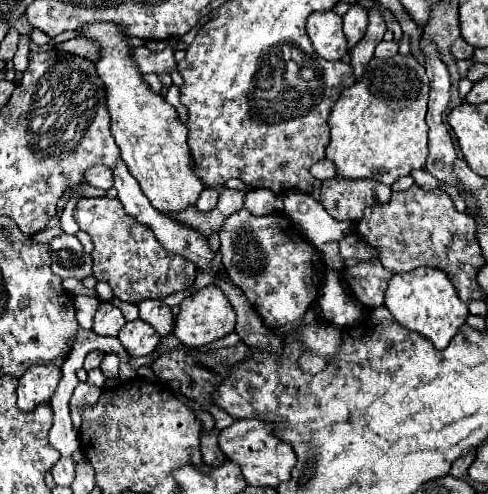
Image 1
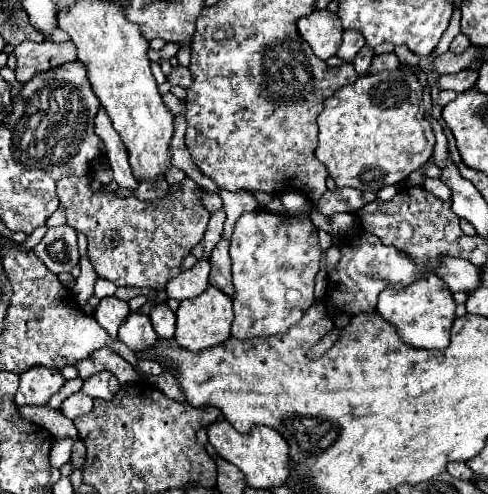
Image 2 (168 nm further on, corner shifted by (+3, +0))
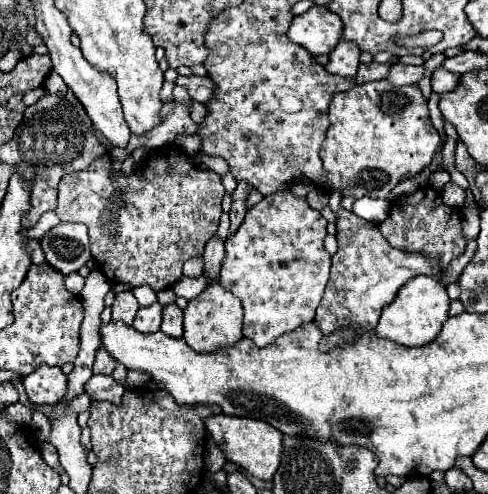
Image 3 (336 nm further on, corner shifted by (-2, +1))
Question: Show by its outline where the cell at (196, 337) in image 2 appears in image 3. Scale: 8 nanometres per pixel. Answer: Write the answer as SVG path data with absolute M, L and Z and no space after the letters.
M218 282L208 284L204 292L188 302L184 310L184 340L196 352L216 352L222 346L232 346L242 338L242 302Z

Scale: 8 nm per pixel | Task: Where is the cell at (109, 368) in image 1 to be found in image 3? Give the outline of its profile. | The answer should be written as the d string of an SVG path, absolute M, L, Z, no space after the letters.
M94 374L86 386L84 386L86 394L90 396L90 400L106 400L112 402L116 406L122 404L122 394L124 394L124 386L118 384L116 380L108 378L108 376L98 376Z

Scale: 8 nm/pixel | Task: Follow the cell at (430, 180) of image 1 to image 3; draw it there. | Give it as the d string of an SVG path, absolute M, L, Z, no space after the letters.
M448 182L442 190L442 200L446 206L452 206L452 208L462 208L464 206L464 198L466 198L466 192L456 186L454 182Z

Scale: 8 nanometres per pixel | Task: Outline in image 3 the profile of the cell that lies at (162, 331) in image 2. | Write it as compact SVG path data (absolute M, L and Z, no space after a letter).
M170 304L164 308L162 332L172 338L182 338L182 310L176 304Z

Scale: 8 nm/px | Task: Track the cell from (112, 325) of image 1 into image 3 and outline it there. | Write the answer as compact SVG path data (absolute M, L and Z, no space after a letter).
M120 292L116 294L116 300L112 304L112 320L124 320L130 326L134 322L138 308L140 304L132 292Z

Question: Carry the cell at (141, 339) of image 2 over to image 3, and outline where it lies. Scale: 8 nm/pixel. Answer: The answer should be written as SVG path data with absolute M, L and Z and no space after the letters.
M152 304L138 310L132 326L140 332L158 332L160 322L162 322L162 304Z

